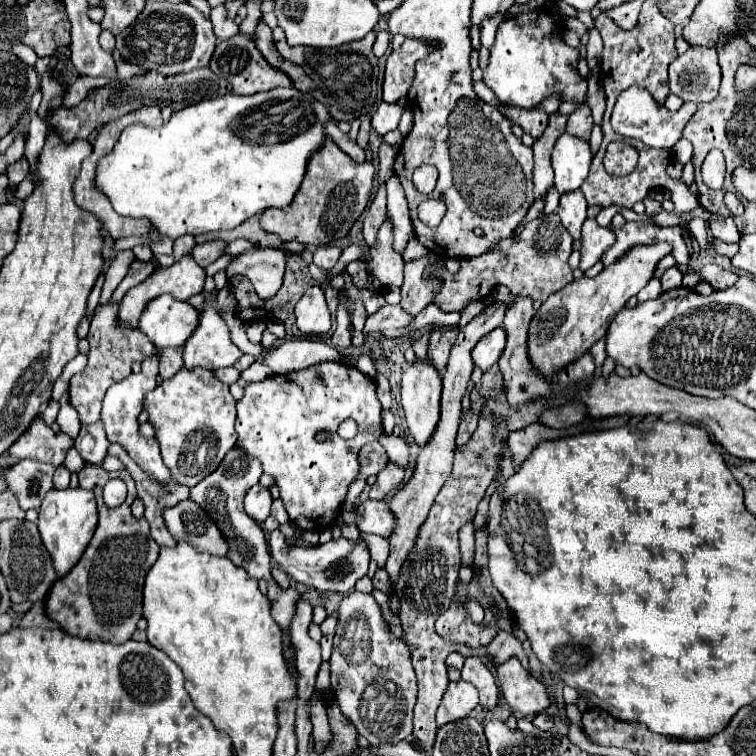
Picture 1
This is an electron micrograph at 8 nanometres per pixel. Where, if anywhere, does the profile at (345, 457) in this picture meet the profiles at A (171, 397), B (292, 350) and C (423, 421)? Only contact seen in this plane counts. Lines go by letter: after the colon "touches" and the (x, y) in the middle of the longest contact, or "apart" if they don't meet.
A: touches (234, 424)
B: touches (307, 366)
C: apart

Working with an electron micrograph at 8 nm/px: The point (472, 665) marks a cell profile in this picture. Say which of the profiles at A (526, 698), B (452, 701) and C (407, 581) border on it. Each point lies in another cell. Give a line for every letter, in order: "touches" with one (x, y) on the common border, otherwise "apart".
A: touches (497, 684)
B: touches (473, 685)
C: touches (475, 655)

